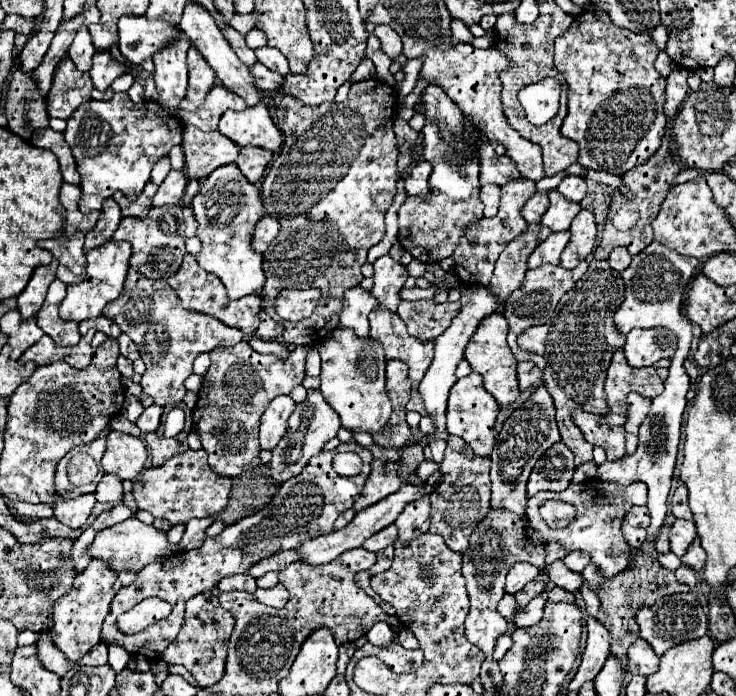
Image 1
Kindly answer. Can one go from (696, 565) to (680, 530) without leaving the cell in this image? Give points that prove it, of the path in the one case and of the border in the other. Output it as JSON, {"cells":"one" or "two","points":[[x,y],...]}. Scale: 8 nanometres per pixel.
{"cells":"two","points":[[681,558],[687,552],[689,545],[691,545],[691,543],[693,543],[693,541],[697,537]]}

